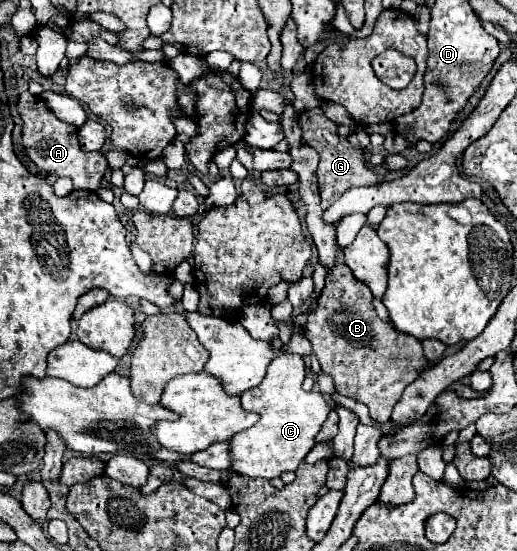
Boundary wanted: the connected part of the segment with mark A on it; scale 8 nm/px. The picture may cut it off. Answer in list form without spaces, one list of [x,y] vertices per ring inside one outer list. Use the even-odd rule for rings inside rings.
[[[24,93],[18,101],[20,117],[24,121],[22,127],[22,145],[26,149],[26,155],[34,161],[34,165],[54,177],[70,177],[74,181],[74,189],[86,189],[96,191],[100,187],[100,181],[108,169],[108,163],[102,153],[84,151],[78,143],[78,129],[70,123],[60,121],[44,103],[42,97],[32,97]]]

